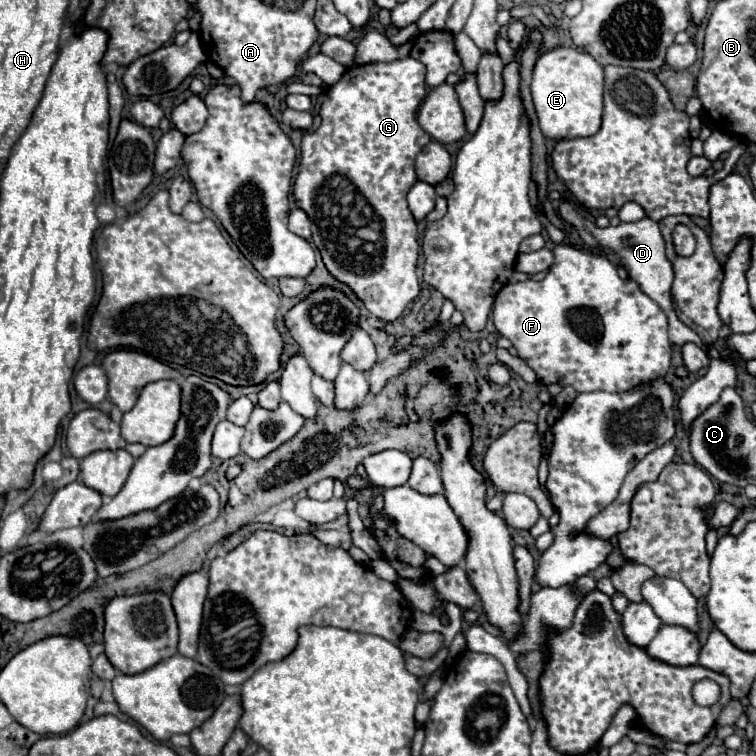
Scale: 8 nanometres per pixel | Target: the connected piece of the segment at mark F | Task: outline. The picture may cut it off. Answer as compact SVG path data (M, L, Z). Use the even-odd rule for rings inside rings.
M558 244L554 248L554 264L544 280L506 284L496 296L492 320L496 330L512 342L518 356L536 372L536 380L544 386L572 386L576 392L626 392L664 378L670 366L672 344L668 340L668 322L658 304L632 278L622 280L606 256L586 254L572 246Z

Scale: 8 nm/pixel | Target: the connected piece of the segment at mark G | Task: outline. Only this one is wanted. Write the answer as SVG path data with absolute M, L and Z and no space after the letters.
M412 56L394 62L350 66L346 74L326 90L320 106L320 126L302 138L300 170L294 180L296 206L302 208L312 222L312 240L322 254L324 266L364 302L370 314L384 322L398 320L404 308L420 294L416 276L420 246L406 194L418 180L414 158L430 142L430 136L416 120L416 112L426 96L424 76L426 66Z

